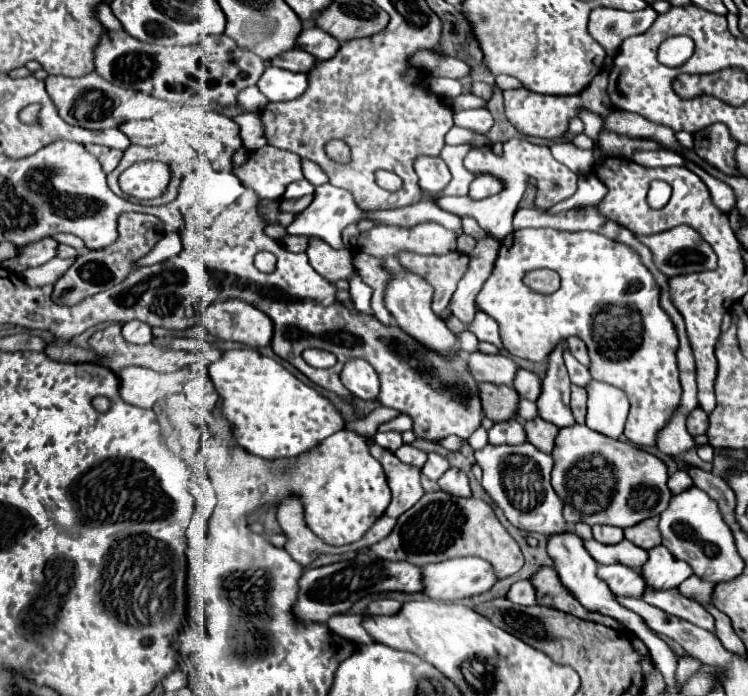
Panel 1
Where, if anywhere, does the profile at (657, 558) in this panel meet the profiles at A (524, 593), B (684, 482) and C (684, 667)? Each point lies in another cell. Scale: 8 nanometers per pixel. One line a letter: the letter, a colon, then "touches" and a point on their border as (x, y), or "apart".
A: apart
B: apart
C: apart

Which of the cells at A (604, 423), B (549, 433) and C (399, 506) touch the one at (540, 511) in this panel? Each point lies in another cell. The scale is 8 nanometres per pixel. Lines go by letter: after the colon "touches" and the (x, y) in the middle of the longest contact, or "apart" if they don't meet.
A: apart
B: touches (538, 448)
C: apart

